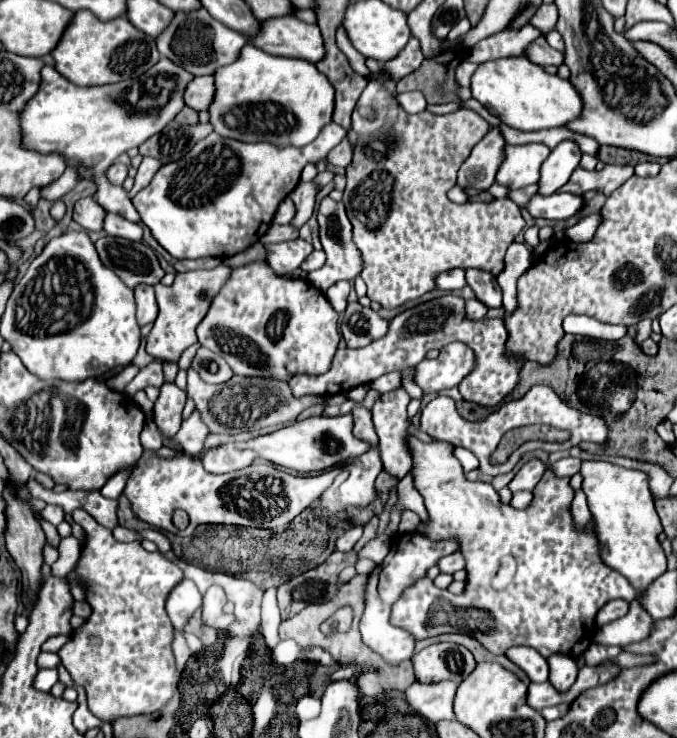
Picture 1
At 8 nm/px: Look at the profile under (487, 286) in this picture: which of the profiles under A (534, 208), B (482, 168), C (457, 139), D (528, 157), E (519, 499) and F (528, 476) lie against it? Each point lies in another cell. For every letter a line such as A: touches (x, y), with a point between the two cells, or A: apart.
A: apart
B: apart
C: touches (480, 270)
D: apart
E: apart
F: apart

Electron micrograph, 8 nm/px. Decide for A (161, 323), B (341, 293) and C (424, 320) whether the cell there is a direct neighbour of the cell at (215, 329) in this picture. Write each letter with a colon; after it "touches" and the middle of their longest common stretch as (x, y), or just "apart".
A: touches (210, 305)
B: touches (330, 303)
C: touches (315, 374)

